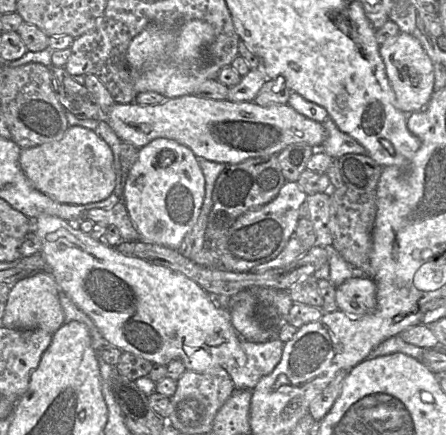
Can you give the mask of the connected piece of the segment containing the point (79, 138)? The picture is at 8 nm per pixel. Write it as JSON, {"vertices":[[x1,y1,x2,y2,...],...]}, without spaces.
{"vertices":[[69,125,60,139,24,148,20,154,20,165,28,180,41,192,67,204,107,199,116,186,113,160,110,146,95,131,78,125]]}

